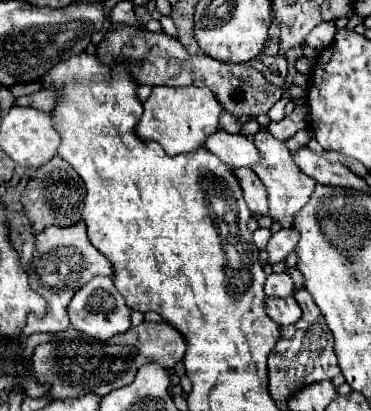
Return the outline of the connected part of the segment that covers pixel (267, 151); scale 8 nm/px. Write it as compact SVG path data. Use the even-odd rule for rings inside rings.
M259 130L255 134L255 146L259 154L263 154L263 162L259 166L251 166L251 170L259 176L267 190L267 200L269 200L269 216L281 224L281 228L291 228L293 226L293 216L309 202L309 196L315 188L315 180L305 176L293 162L291 152L285 142L275 140L269 132Z

